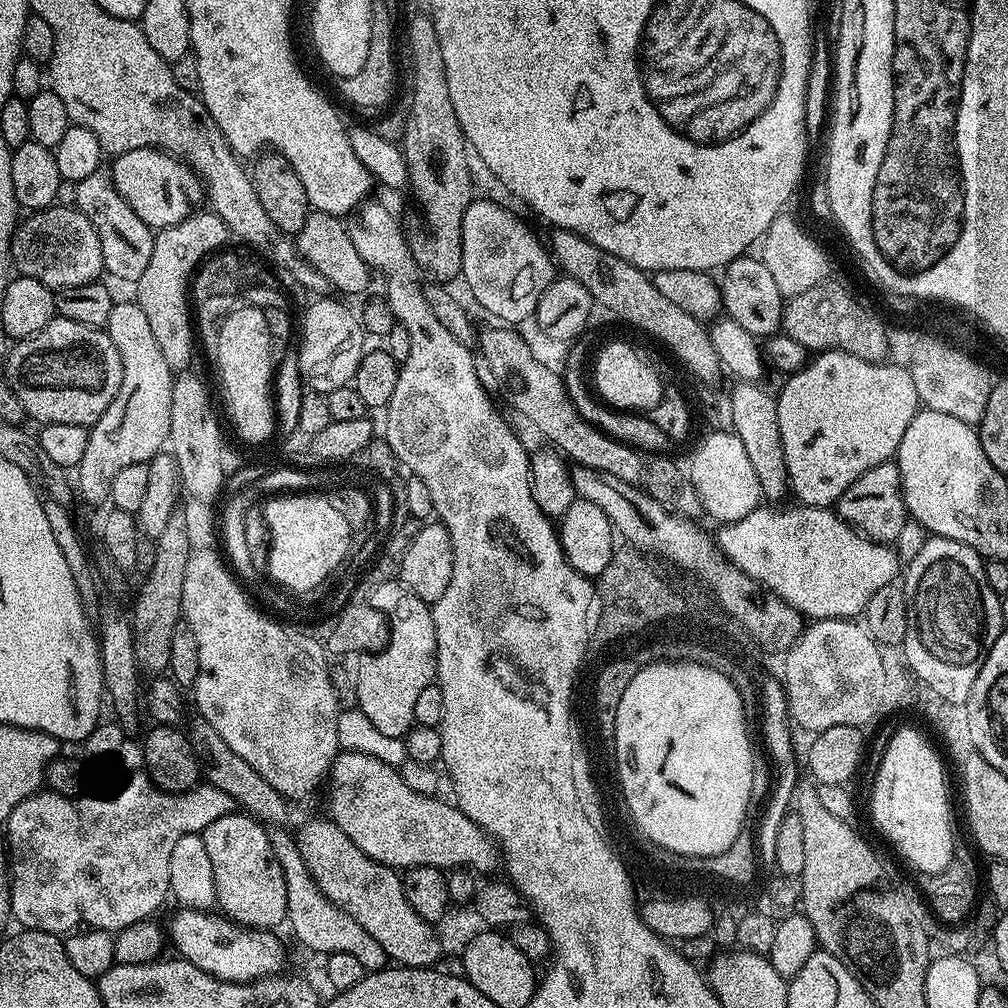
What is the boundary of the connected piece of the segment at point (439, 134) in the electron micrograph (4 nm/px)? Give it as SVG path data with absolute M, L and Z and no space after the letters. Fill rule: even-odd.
M416 14L409 22L408 48L412 51L412 96L402 147L408 163L408 184L416 191L416 200L428 219L428 232L411 237L412 257L427 275L429 272L437 281L449 282L462 273L462 217L474 199L474 168L466 162L468 145L458 114L454 114L454 102L450 102L446 62L442 62L442 46L438 46L431 15Z

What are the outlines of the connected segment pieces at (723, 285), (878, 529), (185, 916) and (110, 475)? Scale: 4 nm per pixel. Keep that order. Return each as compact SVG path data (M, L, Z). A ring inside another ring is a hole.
M745 254L738 257L723 268L719 277L720 299L723 311L742 330L746 330L751 336L767 338L777 335L781 331L784 322L784 306L786 297L778 290L778 282L766 270L763 259L752 257L752 254Z
M892 460L874 466L874 470L866 470L862 478L858 478L838 498L834 511L840 519L856 529L860 535L876 544L895 545L902 526L908 521L909 514L904 507L904 495L900 489L900 471Z
M181 907L166 924L166 936L176 947L175 955L189 960L198 970L210 974L215 980L246 984L262 976L274 976L284 964L284 948L280 940L268 930L237 926L233 921L217 916L208 916L207 911Z
M131 299L113 303L110 318L106 325L108 337L114 342L122 358L124 373L122 386L114 394L114 402L106 406L102 418L91 425L86 454L82 462L74 469L74 488L90 503L96 504L108 500L110 482L118 475L122 466L147 464L155 456L161 455L168 444L170 434L170 402L174 370L162 358L158 342L150 330L150 321L142 306Z

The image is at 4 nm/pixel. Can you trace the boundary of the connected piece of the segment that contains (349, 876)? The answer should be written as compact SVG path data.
M323 819L310 821L295 837L302 862L313 882L334 906L346 910L366 934L374 934L389 961L406 968L433 967L435 960L442 956L437 929L429 921L418 918L414 906L406 902L401 873L358 850L339 826L331 819Z

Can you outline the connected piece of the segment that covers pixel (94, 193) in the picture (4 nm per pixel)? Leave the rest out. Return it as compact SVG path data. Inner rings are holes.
M101 170L90 174L90 178L82 178L74 186L74 192L75 207L90 218L98 234L98 242L102 242L104 272L116 280L140 280L150 262L150 250L154 250L154 232L146 222L142 222L142 218L138 218L138 214L134 214L134 210L130 210L126 198L118 194L111 171Z

